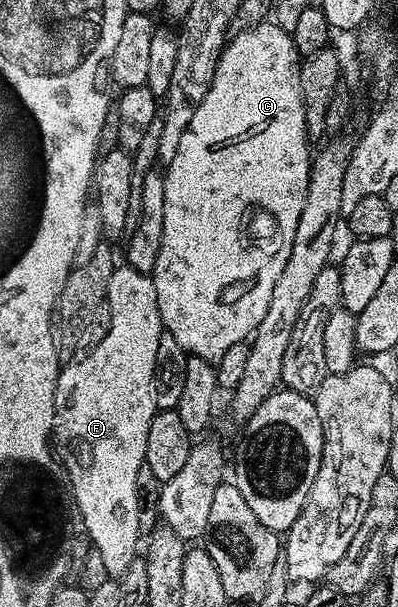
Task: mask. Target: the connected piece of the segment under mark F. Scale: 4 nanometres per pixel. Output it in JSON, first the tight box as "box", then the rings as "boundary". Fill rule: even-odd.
{"box":[53,265,163,578],"boundary":[[[128,265],[116,266],[108,284],[108,300],[116,306],[109,327],[101,341],[84,357],[84,364],[65,373],[58,390],[53,437],[60,460],[69,477],[73,501],[82,513],[91,545],[103,555],[110,578],[119,578],[139,553],[139,513],[135,480],[144,465],[147,434],[157,408],[157,357],[163,332],[158,311],[158,295],[150,274],[135,271]]]}

